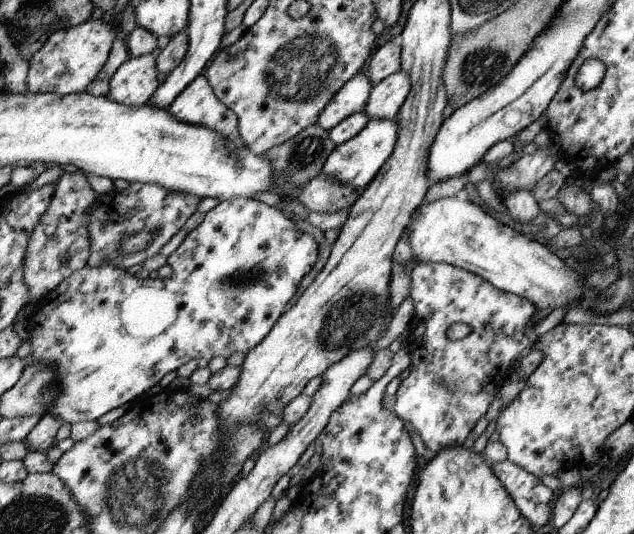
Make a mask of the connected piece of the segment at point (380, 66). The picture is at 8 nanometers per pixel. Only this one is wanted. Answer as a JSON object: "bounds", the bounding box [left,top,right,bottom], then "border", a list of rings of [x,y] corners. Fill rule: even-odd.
{"bounds":[367,41,401,86],"border":[[[398,41],[387,42],[373,53],[367,67],[367,75],[373,86],[381,83],[391,74],[401,71],[400,53],[401,46]]]}

